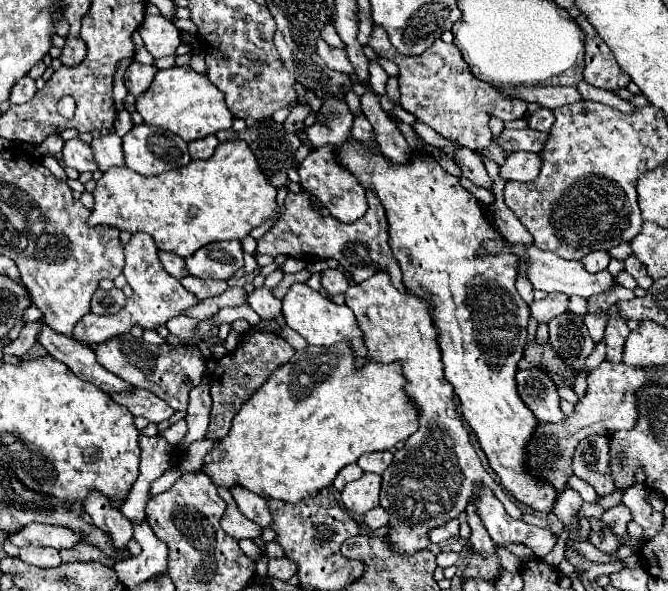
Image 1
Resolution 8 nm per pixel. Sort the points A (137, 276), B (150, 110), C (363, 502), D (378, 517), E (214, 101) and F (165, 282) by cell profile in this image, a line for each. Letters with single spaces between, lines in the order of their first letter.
A F
B E
C
D

